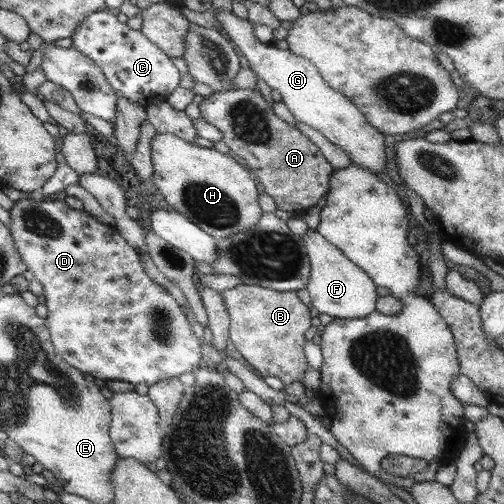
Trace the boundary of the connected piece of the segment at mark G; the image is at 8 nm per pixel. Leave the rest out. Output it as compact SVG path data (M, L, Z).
M215 10L222 32L236 46L240 56L246 57L251 69L272 90L277 90L282 101L295 115L296 120L315 127L346 150L351 155L352 164L364 166L374 174L380 174L386 168L386 144L382 132L372 126L364 117L363 111L348 99L347 95L333 90L327 80L320 75L318 67L311 60L294 54L290 49L283 50L275 44L262 43L254 34L254 24L246 19L237 18L232 12Z

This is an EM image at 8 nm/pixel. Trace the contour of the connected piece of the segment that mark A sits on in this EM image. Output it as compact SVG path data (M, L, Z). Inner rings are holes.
M240 88L212 93L200 102L199 109L202 118L222 132L222 141L231 150L231 154L251 171L252 176L260 180L261 192L272 196L278 209L300 216L312 206L317 206L318 200L331 192L330 178L334 172L332 164L327 161L326 156L322 156L323 152L320 152L319 147L299 127L284 121L272 110L260 91Z

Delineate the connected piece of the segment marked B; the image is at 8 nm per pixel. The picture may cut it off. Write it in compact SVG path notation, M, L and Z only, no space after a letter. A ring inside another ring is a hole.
M238 284L220 293L230 313L229 337L236 350L265 376L278 376L284 386L304 380L309 364L302 346L306 342L304 332L310 328L310 310L300 302L296 292L278 292L271 288Z

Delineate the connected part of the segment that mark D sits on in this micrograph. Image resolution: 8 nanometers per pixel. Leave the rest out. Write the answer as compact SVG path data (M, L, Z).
M38 197L22 199L15 202L11 209L13 224L11 225L14 231L16 246L19 247L24 261L28 263L28 268L35 274L35 278L42 281L45 286L45 296L47 297L47 306L49 308L49 326L52 330L52 338L55 339L55 344L59 348L60 354L63 354L68 362L71 362L76 368L86 373L91 373L95 378L101 378L107 381L124 380L135 385L152 386L156 382L162 382L172 377L179 377L188 372L193 372L198 366L200 358L202 358L202 348L200 348L200 340L194 336L194 332L190 330L190 322L184 316L184 312L180 310L180 306L176 304L176 300L162 288L157 282L154 282L140 262L138 252L132 248L132 244L120 234L120 230L116 227L102 224L100 220L96 220L92 214L89 214L85 209L76 210L70 208L64 200L44 201Z

